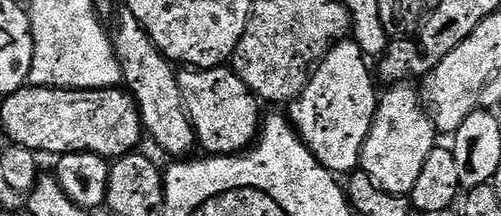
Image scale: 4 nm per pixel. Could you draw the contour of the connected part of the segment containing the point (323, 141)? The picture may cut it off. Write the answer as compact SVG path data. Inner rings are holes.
M354 41L334 43L316 66L306 89L290 104L292 126L327 171L351 173L360 167L360 154L378 104L377 80L367 62L363 49Z

